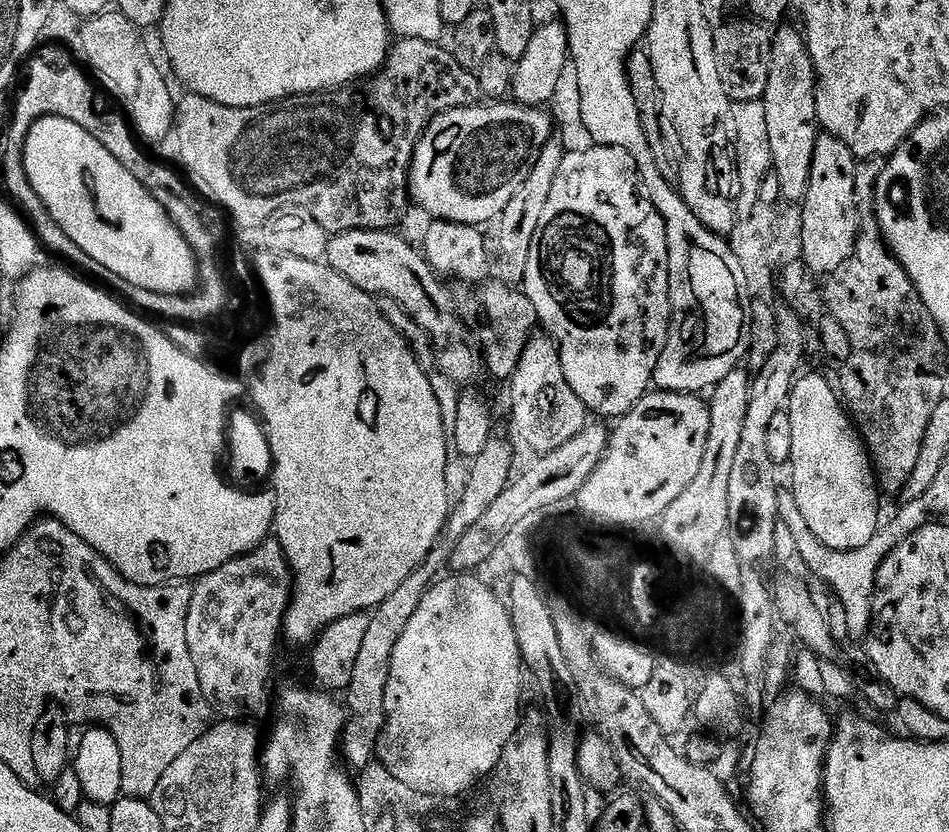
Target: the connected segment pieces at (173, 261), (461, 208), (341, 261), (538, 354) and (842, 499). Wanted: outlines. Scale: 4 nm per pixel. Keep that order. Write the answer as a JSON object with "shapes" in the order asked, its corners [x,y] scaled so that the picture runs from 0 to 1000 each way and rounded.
{"shapes":[[[[45,139],[32,156],[25,172],[25,203],[32,224],[44,238],[48,252],[70,276],[75,288],[99,315],[123,338],[140,347],[149,346],[152,353],[165,351],[168,356],[192,356],[201,352],[207,341],[209,326],[205,305],[198,293],[195,280],[187,274],[187,266],[177,261],[177,255],[168,245],[161,232],[154,230],[150,219],[103,171],[82,147],[64,139]]],[[[514,123],[509,127],[468,135],[451,148],[434,186],[433,239],[437,249],[451,254],[460,266],[498,272],[509,272],[513,264],[522,266],[533,252],[537,238],[546,233],[546,224],[558,214],[558,204],[563,204],[567,185],[571,185],[575,171],[583,163],[583,141],[572,129],[558,130],[543,123]]],[[[384,275],[381,278],[365,278],[353,280],[346,291],[342,306],[347,321],[360,329],[367,338],[373,339],[381,350],[395,356],[409,356],[421,365],[431,380],[455,406],[455,416],[463,445],[474,457],[489,462],[497,458],[504,447],[506,436],[503,422],[493,413],[492,391],[485,379],[478,356],[464,339],[465,333],[454,321],[448,306],[435,293],[411,276]]],[[[576,401],[562,403],[557,409],[552,429],[546,435],[537,458],[540,465],[540,510],[544,513],[544,524],[556,538],[562,538],[563,544],[572,546],[588,541],[610,522],[621,508],[622,496],[615,489],[613,478],[601,469],[601,459],[596,459],[596,450],[592,445],[590,418],[586,410]]],[[[856,452],[851,462],[840,460],[835,477],[829,483],[828,494],[832,498],[832,512],[837,517],[837,536],[832,554],[832,564],[835,563],[832,588],[840,596],[845,619],[861,647],[879,663],[894,663],[913,656],[913,651],[921,647],[924,635],[928,633],[927,600],[929,596],[925,590],[919,550],[915,547],[915,541],[906,526],[897,499],[891,494],[882,468],[878,463],[877,466],[872,463],[870,453]]]]}

